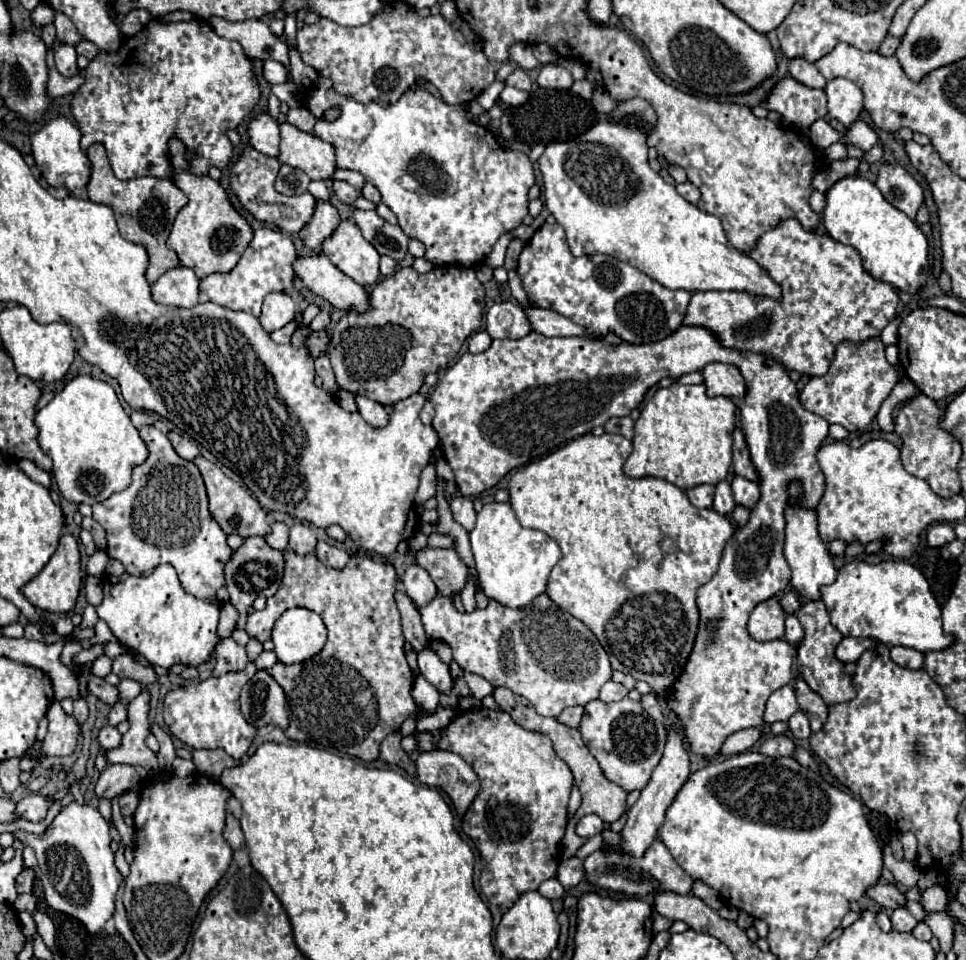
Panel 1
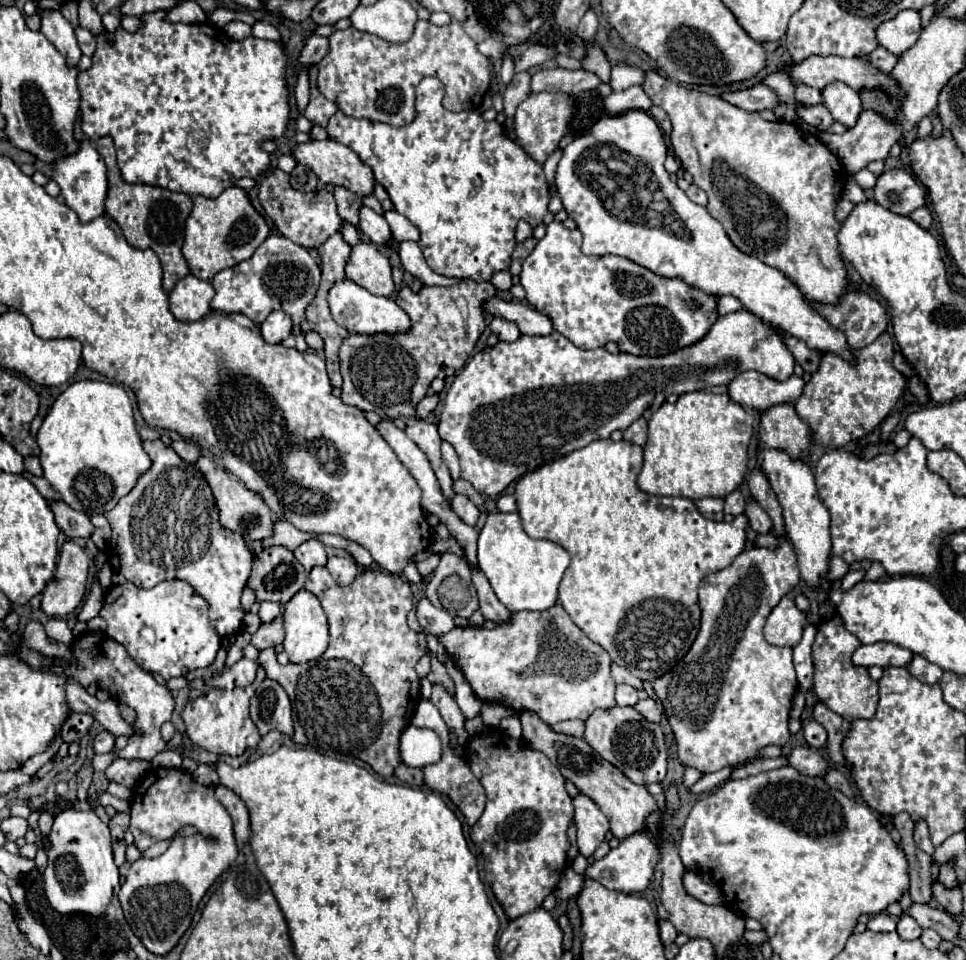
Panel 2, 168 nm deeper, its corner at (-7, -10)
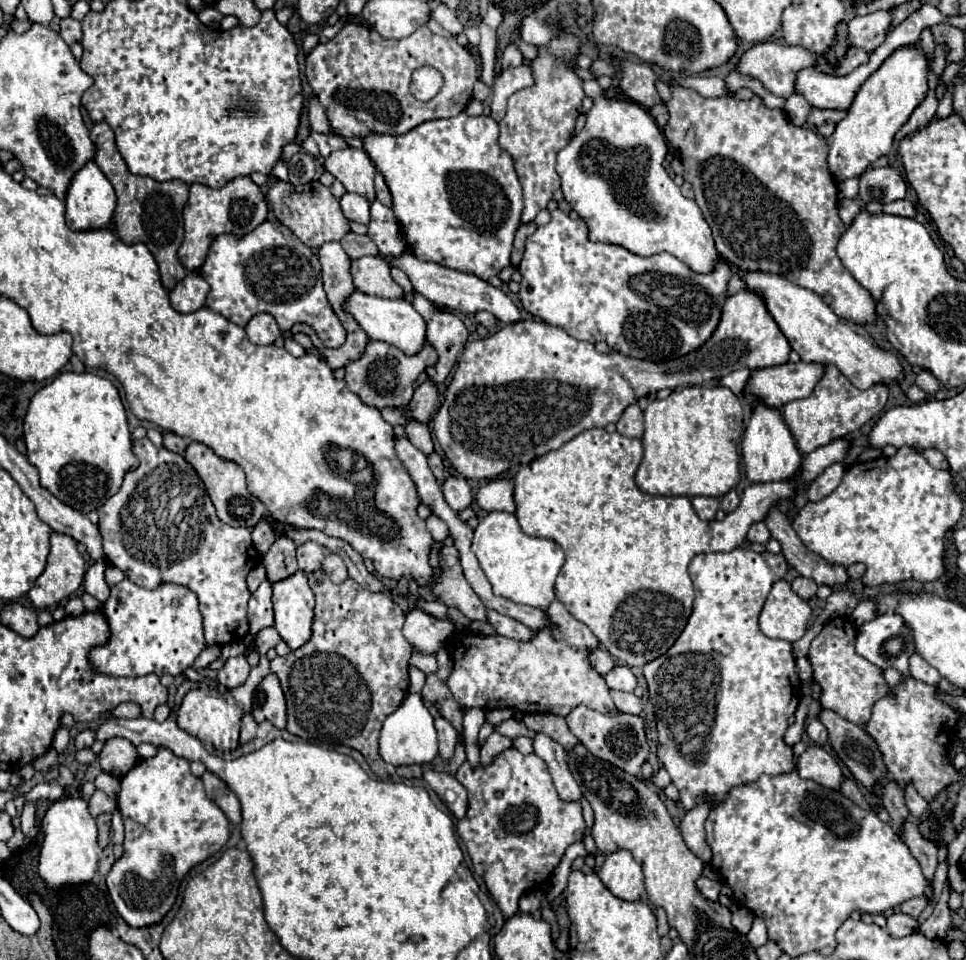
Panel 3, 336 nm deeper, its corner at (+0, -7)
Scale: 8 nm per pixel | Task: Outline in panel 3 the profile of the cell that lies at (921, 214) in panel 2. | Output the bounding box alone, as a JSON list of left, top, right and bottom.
[867,199,915,217]

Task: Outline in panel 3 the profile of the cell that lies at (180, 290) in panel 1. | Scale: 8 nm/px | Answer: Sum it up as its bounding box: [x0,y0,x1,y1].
[169,273,209,313]

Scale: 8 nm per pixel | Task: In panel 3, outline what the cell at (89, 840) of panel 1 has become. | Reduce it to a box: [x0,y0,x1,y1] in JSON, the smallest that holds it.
[39,797,101,889]

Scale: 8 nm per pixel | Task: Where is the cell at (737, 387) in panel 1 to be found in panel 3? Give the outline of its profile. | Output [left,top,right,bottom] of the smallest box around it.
[747,363,825,407]

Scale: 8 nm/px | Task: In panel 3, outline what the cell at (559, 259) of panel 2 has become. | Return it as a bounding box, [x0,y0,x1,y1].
[519,209,733,363]

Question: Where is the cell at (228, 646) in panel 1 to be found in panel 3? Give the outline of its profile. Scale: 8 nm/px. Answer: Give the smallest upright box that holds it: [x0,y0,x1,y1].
[217,655,251,689]

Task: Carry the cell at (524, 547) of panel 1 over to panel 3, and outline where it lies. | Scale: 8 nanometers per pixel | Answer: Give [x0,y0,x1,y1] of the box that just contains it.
[471,513,565,609]

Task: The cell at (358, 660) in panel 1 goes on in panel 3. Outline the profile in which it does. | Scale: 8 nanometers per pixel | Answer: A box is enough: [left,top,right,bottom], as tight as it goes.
[271,571,413,777]

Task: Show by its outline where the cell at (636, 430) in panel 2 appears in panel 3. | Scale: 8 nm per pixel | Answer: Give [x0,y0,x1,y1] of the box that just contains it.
[617,403,643,437]

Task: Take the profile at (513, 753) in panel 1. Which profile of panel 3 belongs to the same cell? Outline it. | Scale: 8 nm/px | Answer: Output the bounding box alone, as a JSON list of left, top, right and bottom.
[455,749,585,917]

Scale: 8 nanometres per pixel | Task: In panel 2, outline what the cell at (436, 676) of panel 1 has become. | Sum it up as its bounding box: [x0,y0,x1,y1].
[430,684,470,746]

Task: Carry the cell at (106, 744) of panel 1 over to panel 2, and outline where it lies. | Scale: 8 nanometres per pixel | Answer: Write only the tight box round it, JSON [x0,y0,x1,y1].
[94,730,116,754]

